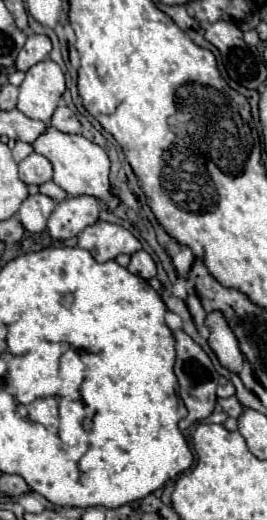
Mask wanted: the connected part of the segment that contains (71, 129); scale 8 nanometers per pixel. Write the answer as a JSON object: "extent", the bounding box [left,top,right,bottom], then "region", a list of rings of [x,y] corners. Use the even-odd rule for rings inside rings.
{"extent":[52,105,80,133],"region":[[[60,105],[54,115],[52,115],[52,127],[64,131],[64,133],[80,133],[80,121],[78,117],[66,107],[66,105]]]}

